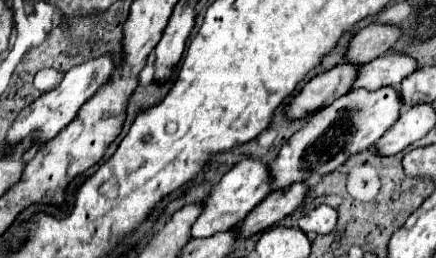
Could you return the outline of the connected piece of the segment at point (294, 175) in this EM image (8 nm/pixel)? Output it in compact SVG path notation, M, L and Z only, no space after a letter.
M382 87L380 91L350 91L330 103L328 107L312 113L304 127L294 133L280 149L278 157L268 165L272 191L290 187L292 183L314 185L326 173L338 169L348 157L370 149L398 119L400 115L400 95L396 89Z

